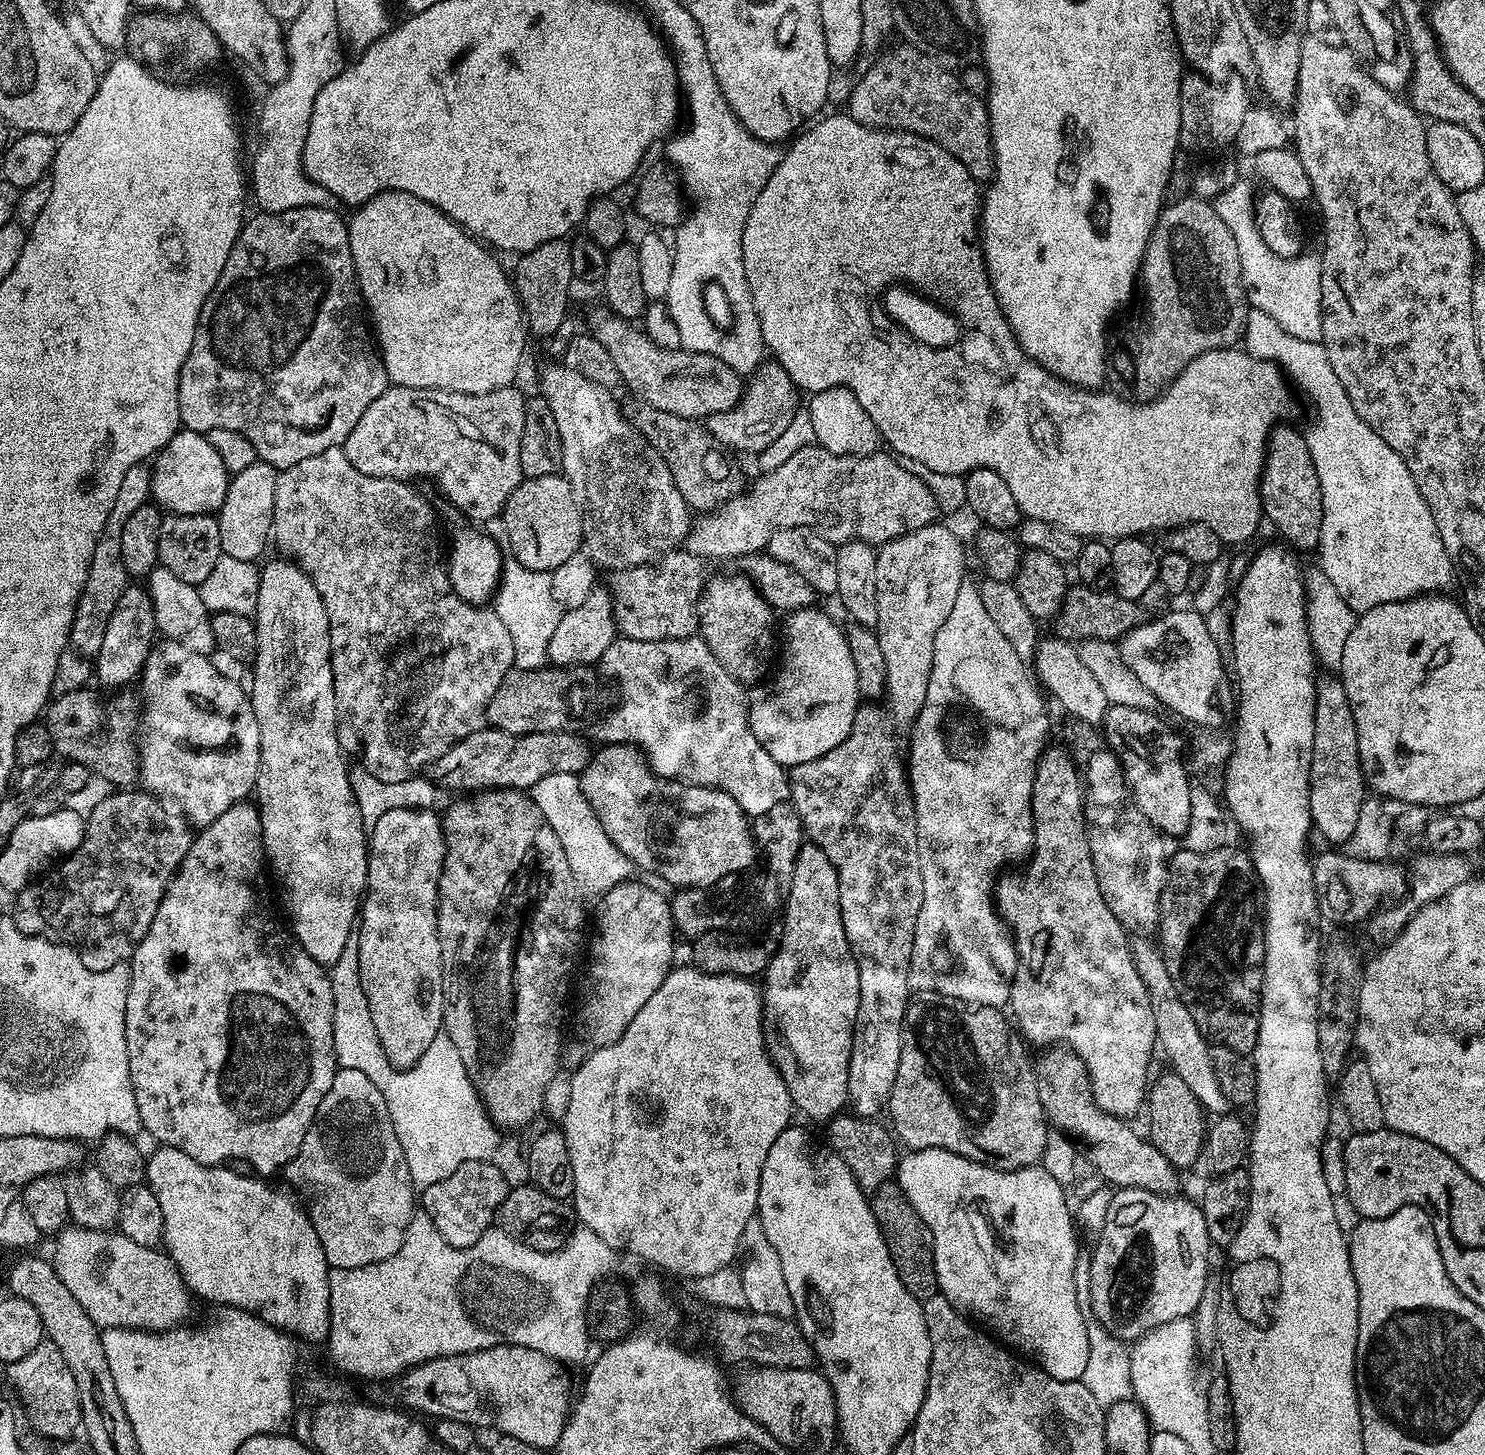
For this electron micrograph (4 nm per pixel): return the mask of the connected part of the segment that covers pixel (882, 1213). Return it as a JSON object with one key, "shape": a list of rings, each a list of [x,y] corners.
{"shape":[[[895,1182],[883,1184],[876,1189],[871,1197],[872,1213],[880,1227],[882,1238],[886,1242],[886,1250],[894,1262],[894,1270],[898,1270],[898,1278],[902,1278],[902,1286],[914,1294],[921,1302],[937,1295],[940,1283],[934,1262],[934,1238],[930,1234],[930,1226],[918,1218],[918,1210],[910,1206],[910,1202],[900,1191],[900,1185]]]}

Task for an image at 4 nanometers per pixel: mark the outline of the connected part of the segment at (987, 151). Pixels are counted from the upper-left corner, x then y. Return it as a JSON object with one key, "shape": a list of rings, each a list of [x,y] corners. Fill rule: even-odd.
{"shape":[[[899,47],[894,49],[889,56],[881,55],[879,57],[881,60],[853,86],[852,93],[848,96],[847,115],[853,116],[856,121],[867,128],[883,128],[925,136],[927,140],[933,140],[938,146],[942,146],[942,150],[954,154],[954,158],[958,158],[958,162],[966,166],[973,180],[991,181],[994,165],[987,103],[981,97],[979,100],[954,73],[947,72],[941,61],[931,60],[929,56],[922,54],[914,47]]]}

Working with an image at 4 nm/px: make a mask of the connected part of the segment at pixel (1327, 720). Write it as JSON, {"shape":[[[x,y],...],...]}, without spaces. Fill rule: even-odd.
{"shape":[[[1332,674],[1324,675],[1316,682],[1314,750],[1310,762],[1310,814],[1315,831],[1320,831],[1332,843],[1329,845],[1344,846],[1350,834],[1354,834],[1354,826],[1358,826],[1358,813],[1361,812],[1366,799],[1366,777],[1360,765],[1358,730],[1354,722],[1354,710],[1350,710],[1350,698],[1346,698],[1344,684],[1339,678]]]}

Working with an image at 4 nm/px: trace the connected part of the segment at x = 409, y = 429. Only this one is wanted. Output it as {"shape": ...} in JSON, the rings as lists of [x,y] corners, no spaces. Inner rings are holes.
{"shape":[[[389,386],[382,395],[374,398],[374,402],[370,402],[370,406],[366,406],[366,414],[362,414],[362,418],[358,418],[358,426],[354,426],[354,430],[350,430],[350,434],[342,447],[346,458],[350,458],[350,466],[354,466],[354,470],[362,470],[362,474],[370,474],[374,478],[390,478],[391,480],[402,480],[405,482],[416,482],[419,476],[429,476],[448,495],[449,502],[454,507],[461,508],[472,519],[469,521],[480,522],[476,520],[492,520],[495,516],[497,519],[503,513],[504,503],[508,501],[510,494],[514,494],[514,490],[518,487],[521,480],[525,479],[522,462],[520,461],[525,399],[525,393],[520,393],[516,389],[516,386],[490,390],[486,394],[462,394],[461,392],[438,390],[437,388],[401,388],[399,386]]]}

